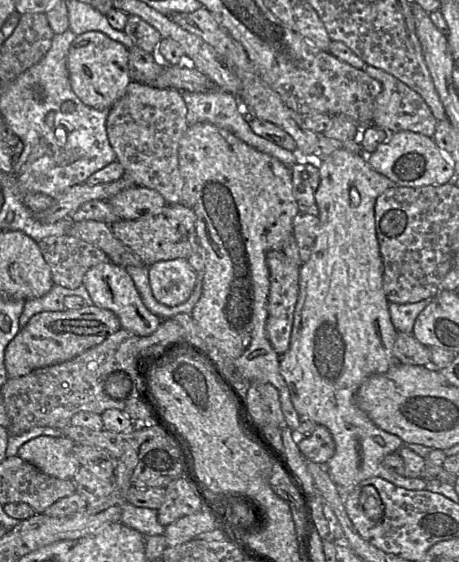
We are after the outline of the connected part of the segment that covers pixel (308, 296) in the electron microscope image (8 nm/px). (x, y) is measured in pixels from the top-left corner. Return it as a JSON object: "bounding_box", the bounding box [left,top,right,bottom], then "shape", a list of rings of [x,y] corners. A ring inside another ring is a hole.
{"bounding_box":[280,149,427,494],"shape":[[[338,149],[325,158],[319,167],[319,174],[320,183],[315,192],[319,224],[310,258],[300,267],[299,292],[290,346],[288,351],[281,355],[280,373],[300,417],[325,426],[330,431],[335,451],[325,467],[342,494],[371,477],[380,477],[407,490],[424,490],[427,480],[400,476],[383,467],[383,459],[391,453],[396,453],[404,446],[404,442],[398,436],[377,427],[358,408],[355,401],[358,389],[368,377],[388,371],[395,363],[393,346],[397,331],[392,324],[389,301],[383,290],[384,267],[374,214],[377,197],[395,185],[387,177],[373,170],[365,156],[345,149]]]}

